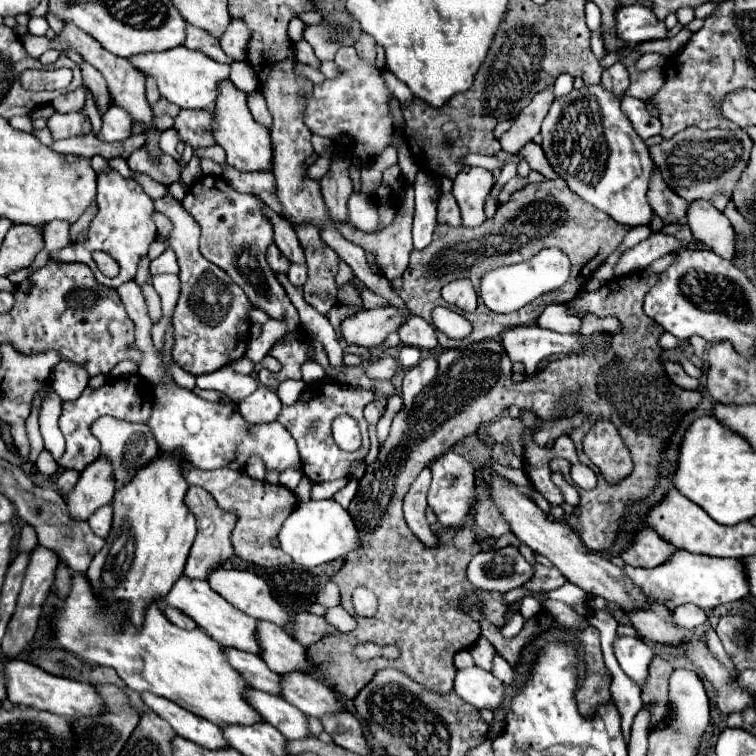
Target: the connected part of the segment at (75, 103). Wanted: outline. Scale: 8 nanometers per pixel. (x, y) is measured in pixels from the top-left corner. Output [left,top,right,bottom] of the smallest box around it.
[51,86,85,114]

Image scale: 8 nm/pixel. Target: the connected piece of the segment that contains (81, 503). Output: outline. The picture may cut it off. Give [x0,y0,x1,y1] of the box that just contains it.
[65,458,113,520]

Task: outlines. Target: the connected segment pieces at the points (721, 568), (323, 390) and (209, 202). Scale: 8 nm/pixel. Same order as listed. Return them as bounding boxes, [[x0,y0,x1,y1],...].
[[623,550,749,610],[279,384,373,482],[183,182,301,334]]

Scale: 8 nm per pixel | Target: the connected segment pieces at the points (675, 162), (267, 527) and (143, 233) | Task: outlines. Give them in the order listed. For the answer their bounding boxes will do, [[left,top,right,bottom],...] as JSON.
[[649,128,751,210],[183,468,297,568],[51,170,157,288]]

